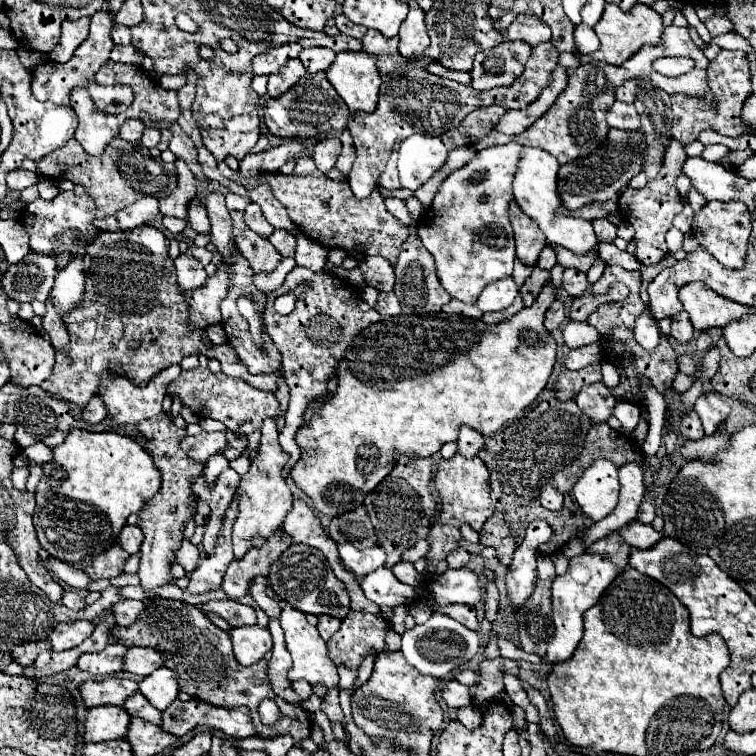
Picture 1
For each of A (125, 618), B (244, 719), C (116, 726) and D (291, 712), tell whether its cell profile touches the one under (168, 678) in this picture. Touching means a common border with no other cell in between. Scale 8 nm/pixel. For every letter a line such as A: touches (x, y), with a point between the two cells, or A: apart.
A: apart
B: touches (169, 705)
C: apart
D: touches (174, 675)

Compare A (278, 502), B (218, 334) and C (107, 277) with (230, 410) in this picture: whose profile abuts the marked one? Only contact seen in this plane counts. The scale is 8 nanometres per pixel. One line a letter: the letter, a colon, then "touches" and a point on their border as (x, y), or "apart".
A: touches (265, 419)
B: apart
C: touches (246, 382)

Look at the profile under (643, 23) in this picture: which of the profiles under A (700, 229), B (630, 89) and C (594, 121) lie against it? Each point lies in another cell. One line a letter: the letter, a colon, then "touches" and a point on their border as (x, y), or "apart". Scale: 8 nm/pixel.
A: apart
B: apart
C: touches (629, 57)

